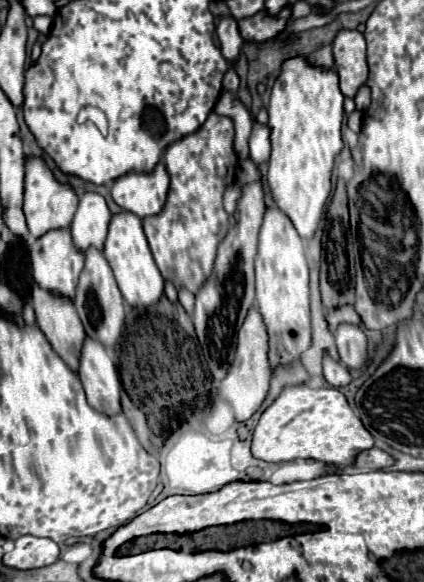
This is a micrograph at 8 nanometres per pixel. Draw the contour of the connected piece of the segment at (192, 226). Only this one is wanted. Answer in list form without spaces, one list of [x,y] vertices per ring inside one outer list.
[[[211,113],[197,133],[169,145],[163,155],[163,163],[171,175],[167,203],[159,215],[143,219],[143,229],[163,279],[171,281],[177,289],[185,287],[191,293],[199,291],[213,271],[217,245],[229,229],[229,215],[223,209],[223,193],[235,179],[239,163],[233,149],[233,137],[233,121]]]

